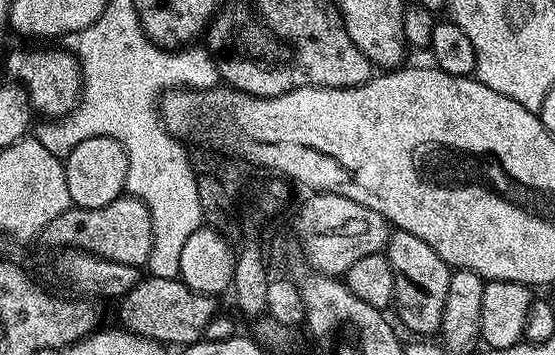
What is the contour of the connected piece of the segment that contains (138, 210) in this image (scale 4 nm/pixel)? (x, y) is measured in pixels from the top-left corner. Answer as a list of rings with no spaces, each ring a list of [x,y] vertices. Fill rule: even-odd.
[[[128,193],[111,201],[111,205],[103,205],[99,209],[70,205],[66,211],[59,213],[59,217],[55,217],[55,221],[51,221],[51,225],[45,227],[44,239],[49,249],[73,247],[76,251],[86,251],[138,269],[144,268],[144,263],[155,255],[151,213],[142,199]]]

